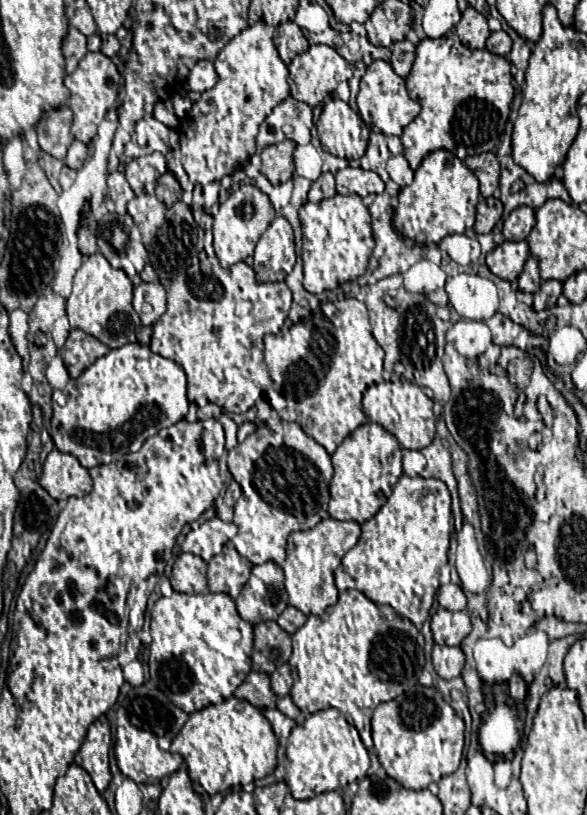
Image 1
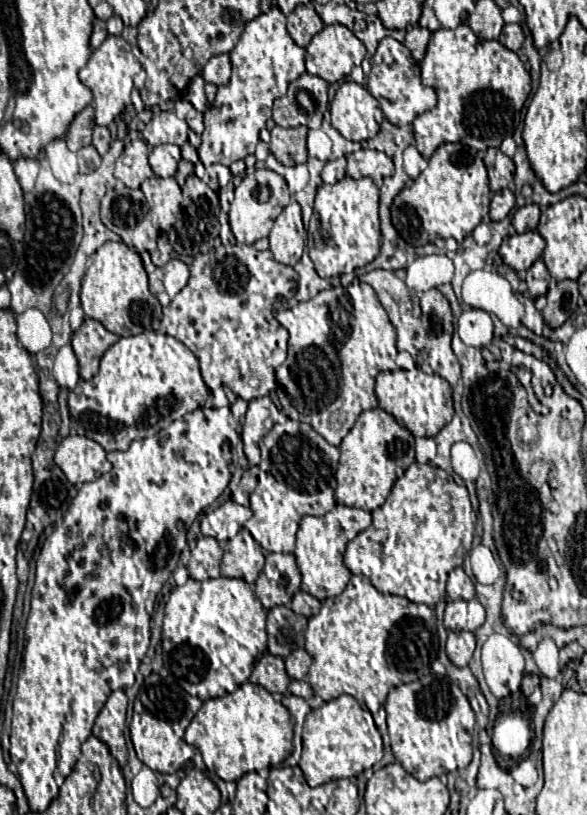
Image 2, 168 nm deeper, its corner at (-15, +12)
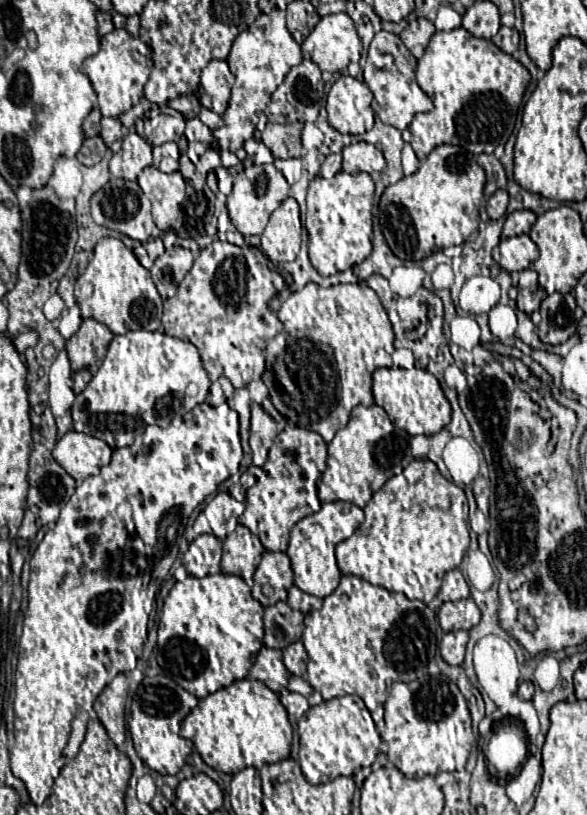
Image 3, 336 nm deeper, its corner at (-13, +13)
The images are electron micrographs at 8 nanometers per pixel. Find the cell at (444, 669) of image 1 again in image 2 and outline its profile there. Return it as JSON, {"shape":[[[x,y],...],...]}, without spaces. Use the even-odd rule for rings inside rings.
{"shape":[[[449,632],[447,656],[455,666],[467,666],[475,650],[475,636],[471,632]]]}

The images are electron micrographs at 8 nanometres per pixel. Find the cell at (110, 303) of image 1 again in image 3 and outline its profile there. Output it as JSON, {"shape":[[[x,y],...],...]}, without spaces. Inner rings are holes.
{"shape":[[[105,237],[97,243],[87,271],[75,283],[75,299],[83,319],[91,317],[107,325],[115,335],[123,335],[133,329],[157,331],[161,327],[163,301],[149,271],[137,261],[133,251],[115,237]]]}

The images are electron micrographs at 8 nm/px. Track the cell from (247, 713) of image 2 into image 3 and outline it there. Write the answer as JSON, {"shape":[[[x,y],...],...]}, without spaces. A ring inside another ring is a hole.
{"shape":[[[241,679],[205,699],[199,699],[197,707],[193,707],[193,711],[183,719],[179,735],[193,741],[209,767],[233,775],[249,765],[261,769],[263,765],[287,759],[293,729],[279,697],[265,683]]]}

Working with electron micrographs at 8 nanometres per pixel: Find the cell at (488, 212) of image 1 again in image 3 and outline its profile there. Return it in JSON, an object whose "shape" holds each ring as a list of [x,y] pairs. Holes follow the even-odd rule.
{"shape":[[[505,189],[495,191],[487,200],[486,210],[489,219],[499,219],[507,213],[507,203],[509,203],[509,195]]]}

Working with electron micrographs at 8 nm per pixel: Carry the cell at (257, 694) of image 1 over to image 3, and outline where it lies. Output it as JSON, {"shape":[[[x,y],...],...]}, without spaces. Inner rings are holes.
{"shape":[[[261,647],[259,655],[249,671],[249,679],[257,679],[257,681],[265,683],[275,693],[279,693],[281,689],[287,687],[289,675],[291,673],[283,665],[283,653],[279,649],[269,649],[269,647]]]}

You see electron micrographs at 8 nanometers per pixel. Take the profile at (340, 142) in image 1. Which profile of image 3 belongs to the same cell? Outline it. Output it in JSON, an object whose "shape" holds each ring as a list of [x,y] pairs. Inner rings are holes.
{"shape":[[[341,75],[329,89],[327,95],[327,121],[331,127],[335,127],[339,133],[349,133],[349,135],[360,135],[365,140],[365,132],[373,128],[375,114],[375,95],[369,91],[369,87],[361,81],[357,81],[351,75]]]}

